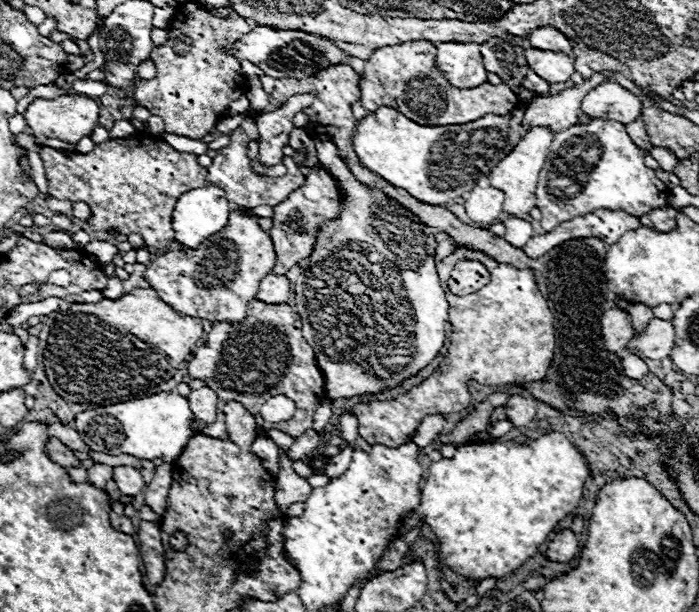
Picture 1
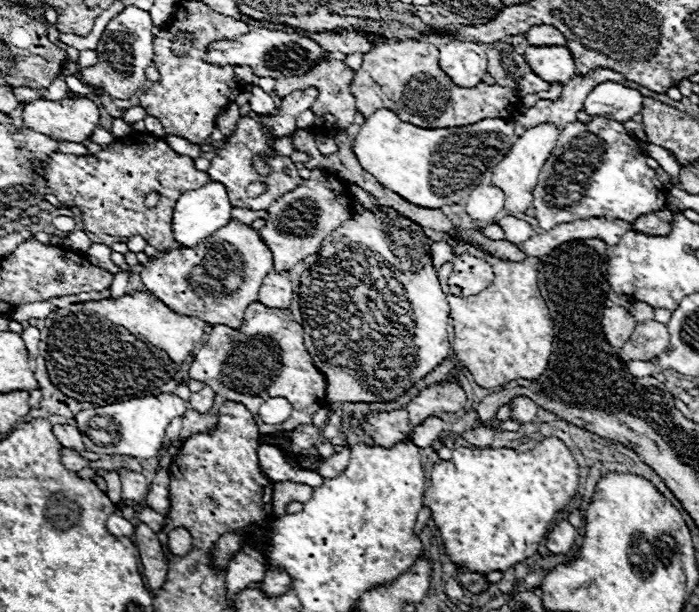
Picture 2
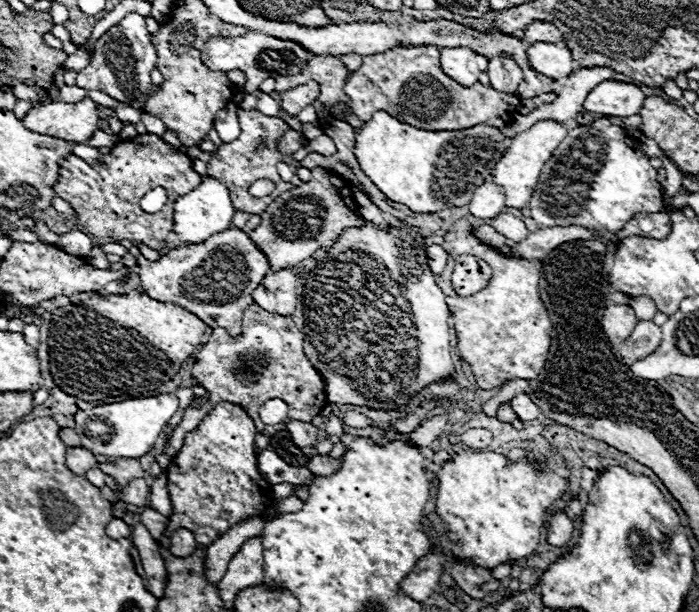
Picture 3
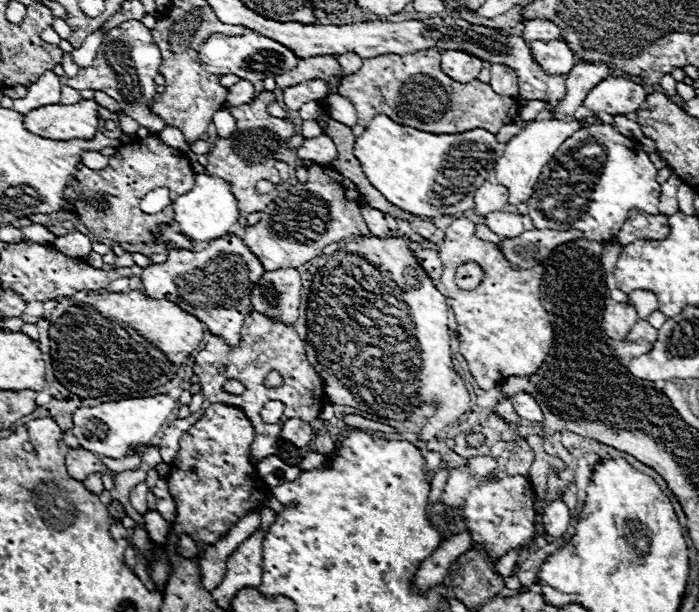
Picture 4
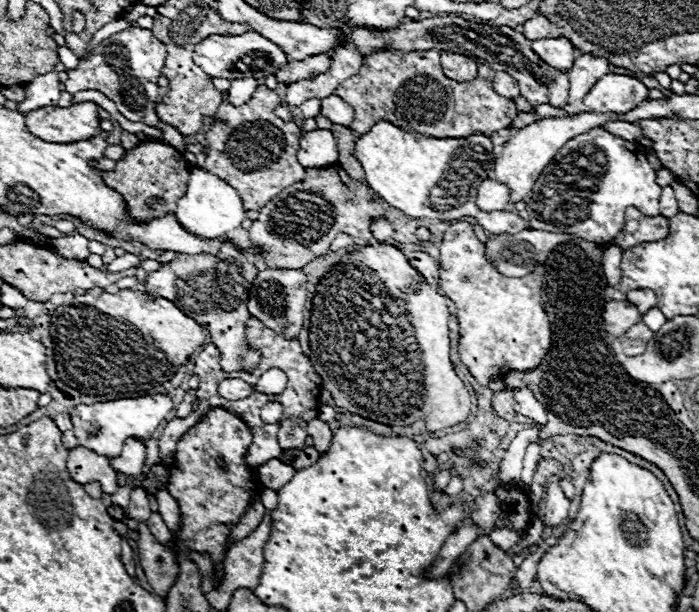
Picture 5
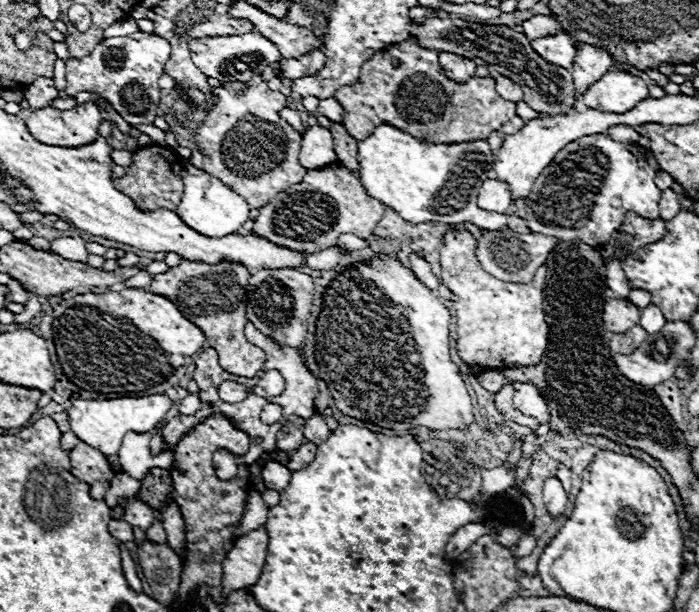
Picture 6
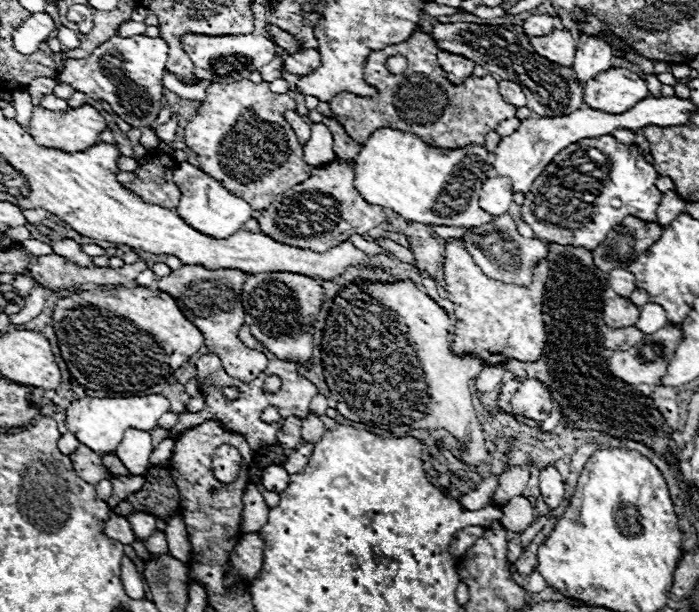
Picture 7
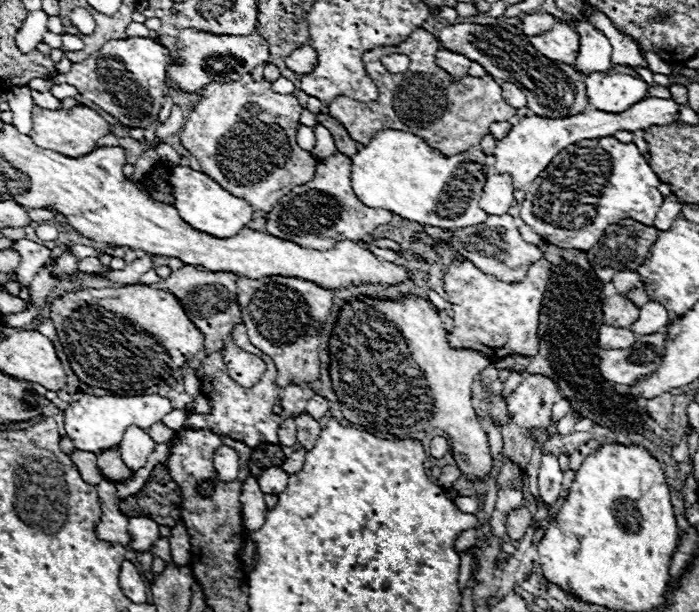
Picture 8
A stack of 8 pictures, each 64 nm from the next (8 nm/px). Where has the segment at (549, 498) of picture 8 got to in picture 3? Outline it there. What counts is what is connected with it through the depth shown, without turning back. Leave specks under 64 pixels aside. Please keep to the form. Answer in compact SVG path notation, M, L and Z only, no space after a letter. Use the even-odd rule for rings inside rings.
M558 510L548 520L546 530L548 530L548 544L554 546L554 548L562 548L564 544L570 542L572 532L574 532L574 524L572 524L572 520L564 512Z

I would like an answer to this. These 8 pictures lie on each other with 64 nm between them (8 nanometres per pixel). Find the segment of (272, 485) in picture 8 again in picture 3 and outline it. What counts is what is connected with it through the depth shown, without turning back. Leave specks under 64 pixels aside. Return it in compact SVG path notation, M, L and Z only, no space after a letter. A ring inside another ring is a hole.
M274 450L258 452L258 468L270 484L310 484L314 476L308 468L296 468L286 464Z

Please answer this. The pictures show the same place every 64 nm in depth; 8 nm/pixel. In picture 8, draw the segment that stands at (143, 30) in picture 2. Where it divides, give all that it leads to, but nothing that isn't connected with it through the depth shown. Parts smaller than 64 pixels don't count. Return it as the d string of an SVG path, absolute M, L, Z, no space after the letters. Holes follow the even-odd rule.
M152 38L110 40L88 60L72 62L70 72L56 76L56 84L72 84L84 98L130 128L148 128L156 122L166 88L166 48Z

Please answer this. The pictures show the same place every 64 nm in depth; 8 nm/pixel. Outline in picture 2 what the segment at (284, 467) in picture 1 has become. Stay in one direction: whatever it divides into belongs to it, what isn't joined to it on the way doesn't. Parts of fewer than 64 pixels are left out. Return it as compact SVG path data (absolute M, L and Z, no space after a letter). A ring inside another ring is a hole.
M290 480L276 482L274 484L274 496L272 496L276 516L284 516L286 506L290 502L306 502L306 500L310 500L310 496L312 496L312 488L306 484L290 482Z

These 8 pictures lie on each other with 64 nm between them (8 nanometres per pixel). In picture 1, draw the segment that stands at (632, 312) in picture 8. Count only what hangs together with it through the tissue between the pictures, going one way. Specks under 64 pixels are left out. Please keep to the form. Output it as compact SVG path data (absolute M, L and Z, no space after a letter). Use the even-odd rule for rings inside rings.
M620 308L606 310L602 314L600 324L602 324L602 342L604 342L606 350L610 350L610 352L618 352L618 350L626 348L626 344L634 336L632 320L630 320L628 312L624 312Z

